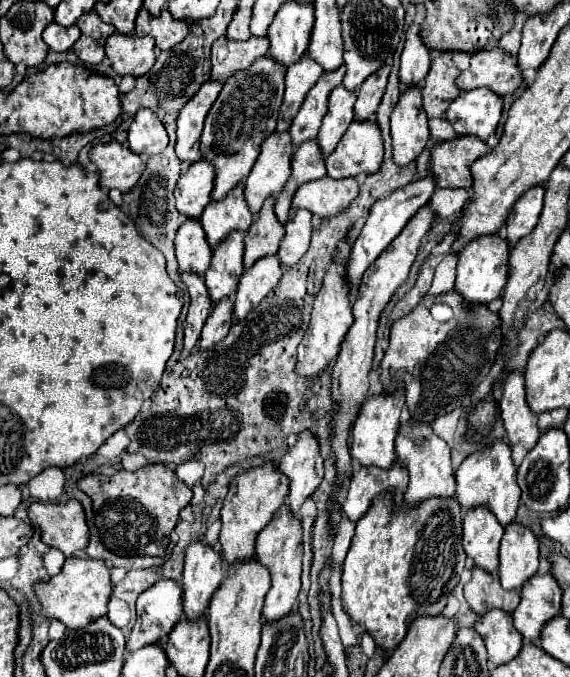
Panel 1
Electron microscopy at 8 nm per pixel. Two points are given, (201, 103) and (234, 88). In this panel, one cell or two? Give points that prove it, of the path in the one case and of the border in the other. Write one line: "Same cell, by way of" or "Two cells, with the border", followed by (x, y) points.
Two cells, with the border (202, 160), (200, 138), (204, 122), (207, 118), (207, 113), (209, 113), (213, 103), (217, 100), (223, 84)

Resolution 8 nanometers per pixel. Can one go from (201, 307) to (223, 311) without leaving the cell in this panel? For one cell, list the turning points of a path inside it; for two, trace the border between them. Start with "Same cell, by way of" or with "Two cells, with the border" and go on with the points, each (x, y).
Two cells, with the border (198, 348), (198, 342), (203, 327), (205, 326), (205, 323), (207, 322), (209, 315), (212, 313), (214, 304)

